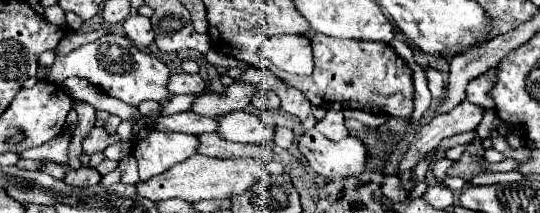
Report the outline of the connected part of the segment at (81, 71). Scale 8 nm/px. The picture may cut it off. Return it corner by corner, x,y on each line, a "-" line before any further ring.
108,33
94,43
86,43
74,49
68,55
58,55
48,79
52,83
62,83
66,77
74,75
88,79
92,85
100,85
108,95
122,99
124,103
134,107
146,99
160,103
168,101
168,67
156,57
150,57
148,53
136,49
136,45
124,35

